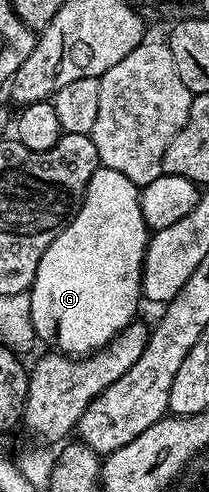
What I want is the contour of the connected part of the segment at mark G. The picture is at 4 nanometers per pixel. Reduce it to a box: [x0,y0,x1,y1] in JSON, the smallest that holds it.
[27,166,151,357]

